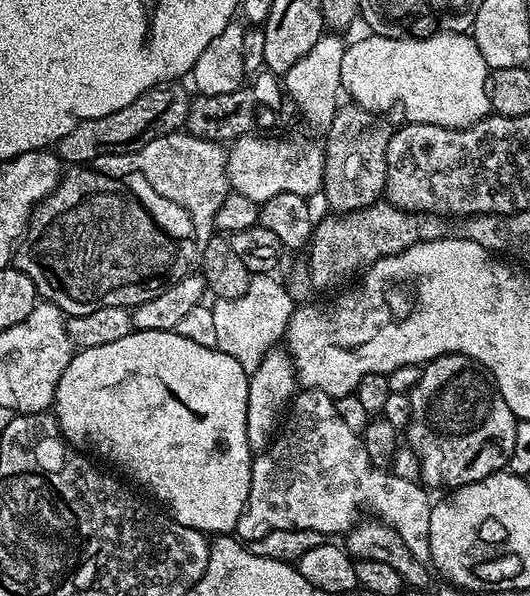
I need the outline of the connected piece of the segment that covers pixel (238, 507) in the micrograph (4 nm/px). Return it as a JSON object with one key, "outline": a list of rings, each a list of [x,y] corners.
{"outline":[[[132,330],[131,335],[123,335],[119,339],[106,341],[94,347],[86,347],[78,350],[74,354],[73,360],[67,365],[63,377],[57,386],[57,398],[55,400],[55,414],[58,423],[61,424],[61,434],[78,449],[88,449],[90,447],[94,456],[102,455],[105,459],[110,459],[118,472],[126,471],[138,488],[146,487],[152,498],[158,504],[167,508],[168,514],[177,523],[187,525],[191,529],[204,533],[212,533],[214,536],[227,535],[236,532],[237,522],[241,519],[241,514],[246,514],[251,503],[251,492],[254,490],[253,483],[253,458],[255,452],[249,447],[248,441],[248,395],[250,372],[245,371],[243,365],[231,357],[224,349],[216,347],[204,347],[196,344],[195,341],[188,340],[181,336],[177,330],[173,331],[141,331]]]}

